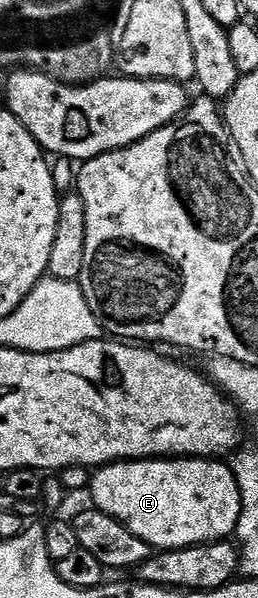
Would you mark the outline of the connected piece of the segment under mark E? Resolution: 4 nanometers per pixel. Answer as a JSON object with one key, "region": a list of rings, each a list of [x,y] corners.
{"region":[[[159,457],[108,463],[93,472],[88,495],[94,498],[93,506],[97,510],[119,519],[124,526],[132,529],[132,533],[136,533],[136,537],[140,537],[140,541],[148,541],[148,545],[158,551],[175,551],[230,539],[237,532],[242,516],[240,485],[234,476],[234,468],[229,462],[217,458]]]}

